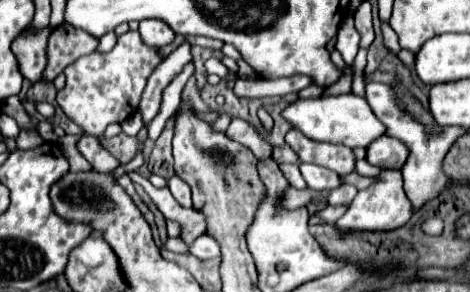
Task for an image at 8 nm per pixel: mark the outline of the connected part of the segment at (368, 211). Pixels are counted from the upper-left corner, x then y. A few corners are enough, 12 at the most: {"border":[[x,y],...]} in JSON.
{"border":[[400,171],[360,191],[338,233],[394,231],[408,223]]}

